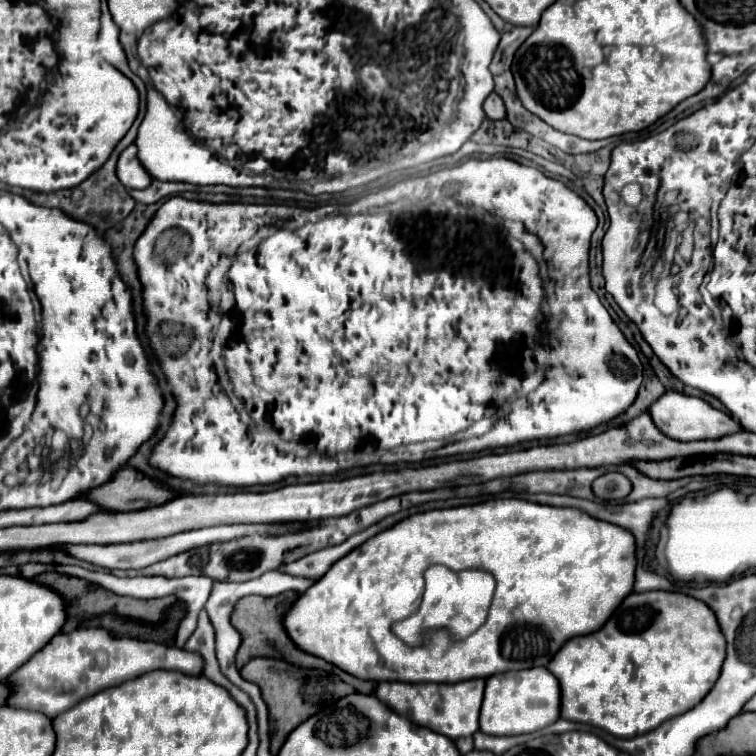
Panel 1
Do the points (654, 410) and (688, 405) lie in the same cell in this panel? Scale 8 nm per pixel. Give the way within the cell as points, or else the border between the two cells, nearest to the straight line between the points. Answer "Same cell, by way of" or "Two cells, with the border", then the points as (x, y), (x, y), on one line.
Same cell, by way of (671, 404)

